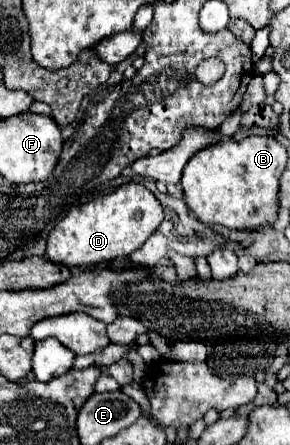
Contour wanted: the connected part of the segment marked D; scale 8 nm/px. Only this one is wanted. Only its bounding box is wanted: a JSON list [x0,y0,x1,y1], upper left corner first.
[46,184,164,266]

